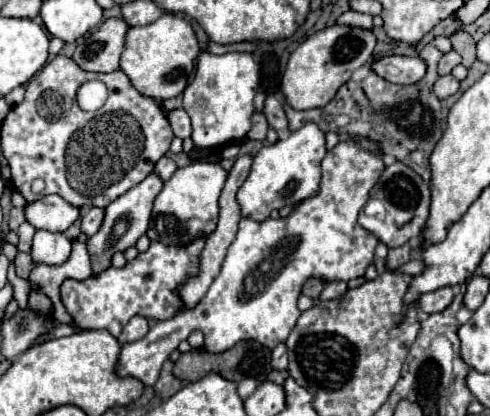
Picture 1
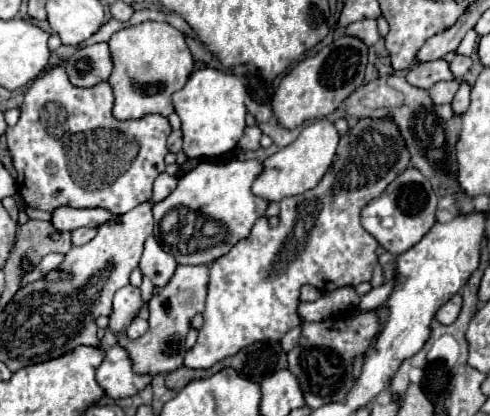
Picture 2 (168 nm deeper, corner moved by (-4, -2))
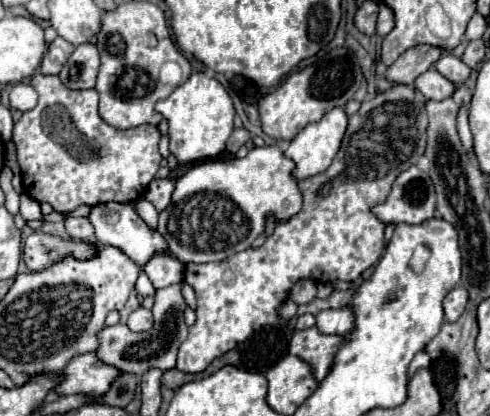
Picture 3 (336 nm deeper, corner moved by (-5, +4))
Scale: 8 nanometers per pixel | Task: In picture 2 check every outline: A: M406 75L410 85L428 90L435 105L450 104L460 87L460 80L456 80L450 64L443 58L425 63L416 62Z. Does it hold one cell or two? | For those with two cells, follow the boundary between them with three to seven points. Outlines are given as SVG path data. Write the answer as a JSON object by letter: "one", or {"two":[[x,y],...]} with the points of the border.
{"A":{"two":[[455,80],[439,80],[428,90]]}}

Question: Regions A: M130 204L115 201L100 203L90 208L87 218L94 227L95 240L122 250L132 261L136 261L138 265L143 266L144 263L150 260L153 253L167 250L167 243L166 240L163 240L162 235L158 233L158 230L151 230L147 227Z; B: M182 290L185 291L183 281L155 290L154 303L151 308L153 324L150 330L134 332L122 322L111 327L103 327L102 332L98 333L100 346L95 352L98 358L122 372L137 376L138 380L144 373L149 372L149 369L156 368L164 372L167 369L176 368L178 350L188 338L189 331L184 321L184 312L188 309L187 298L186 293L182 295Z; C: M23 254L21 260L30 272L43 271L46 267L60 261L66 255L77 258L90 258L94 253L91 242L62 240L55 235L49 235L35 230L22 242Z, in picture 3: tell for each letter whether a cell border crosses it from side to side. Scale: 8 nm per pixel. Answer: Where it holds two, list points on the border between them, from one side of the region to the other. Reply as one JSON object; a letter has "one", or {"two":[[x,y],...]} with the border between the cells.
{"A":"one","B":"one","C":"one"}

